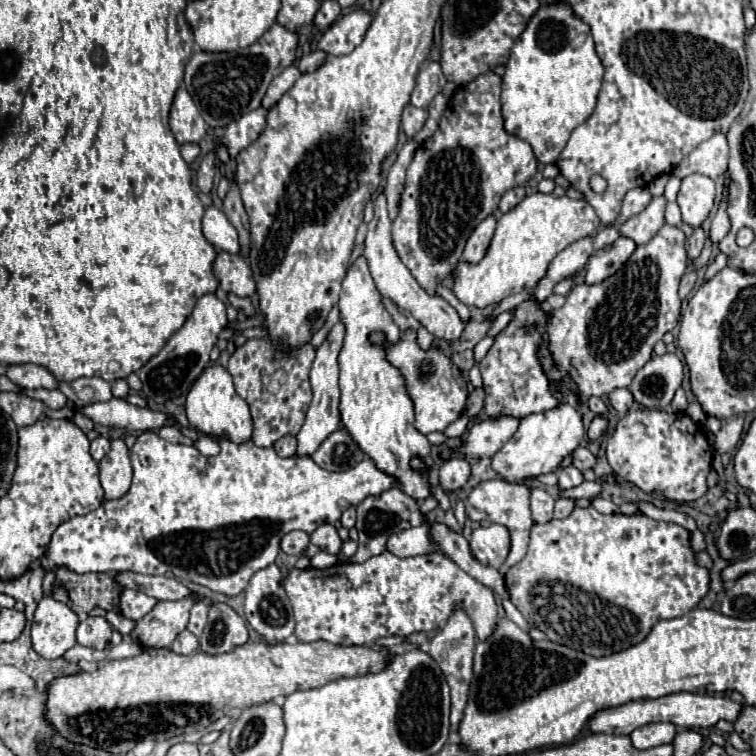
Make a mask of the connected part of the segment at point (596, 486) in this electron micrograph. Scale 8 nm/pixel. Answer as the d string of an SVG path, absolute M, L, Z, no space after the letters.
M583 481L579 487L573 487L573 489L563 489L559 493L559 497L567 497L567 499L579 499L579 497L587 497L587 499L593 499L601 493L603 489L603 483L601 481Z

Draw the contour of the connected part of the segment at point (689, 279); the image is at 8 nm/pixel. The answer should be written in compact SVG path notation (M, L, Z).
M693 269L693 271L687 271L687 273L683 275L681 287L679 287L679 297L681 297L681 299L685 299L685 297L691 293L695 281L697 281L697 271L695 271L695 269Z

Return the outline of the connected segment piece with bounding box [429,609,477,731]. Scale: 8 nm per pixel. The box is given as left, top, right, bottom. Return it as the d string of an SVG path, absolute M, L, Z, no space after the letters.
M455 609L447 621L447 625L431 639L431 657L441 667L447 685L451 687L451 731L459 729L459 723L463 719L463 709L467 705L469 695L469 683L473 679L473 649L475 649L477 637L473 623L469 615L463 609Z

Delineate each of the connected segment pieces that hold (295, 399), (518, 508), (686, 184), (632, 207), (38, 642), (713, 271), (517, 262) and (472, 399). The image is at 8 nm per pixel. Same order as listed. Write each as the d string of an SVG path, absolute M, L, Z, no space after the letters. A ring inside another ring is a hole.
M249 339L243 347L231 355L227 371L233 375L235 391L243 397L253 417L253 443L259 447L271 447L279 437L297 435L305 411L311 403L309 369L315 359L315 347L305 343L297 349L279 351L267 339ZM253 377L253 379L249 379Z
M495 477L491 481L483 481L479 483L467 497L467 517L471 521L475 519L489 519L489 523L499 523L503 527L509 529L509 535L511 535L511 549L517 549L517 555L509 555L507 557L507 563L501 565L499 573L505 575L505 571L509 567L513 567L515 563L519 563L525 553L527 553L527 543L529 543L529 531L531 531L531 525L533 525L533 519L531 519L531 511L529 511L529 487L525 483L511 483L511 481L505 481L501 477Z
M699 175L685 177L677 195L677 205L687 225L701 225L715 205L715 183Z
M639 187L639 189L631 189L625 199L623 199L623 207L621 207L621 215L617 219L617 223L621 225L623 221L627 221L629 217L641 213L651 201L651 193L647 187Z
M45 573L43 579L43 599L37 605L31 637L33 637L33 649L45 657L45 659L57 659L63 657L67 649L71 649L75 641L75 629L79 625L79 617L63 603L55 601L51 597L51 585L55 581L55 573Z
M719 253L717 257L715 257L715 261L707 267L707 271L705 271L705 281L709 281L709 279L713 279L723 267L727 265L727 255L723 255L723 253Z
M545 193L529 195L497 221L497 231L481 263L467 265L461 261L457 265L453 293L465 305L483 309L487 305L497 305L503 297L533 289L559 251L577 239L597 233L599 225L599 217L585 199L569 199L567 195L555 197Z
M475 389L475 391L469 395L469 399L467 399L465 415L467 415L467 417L479 415L479 411L483 409L483 405L485 405L485 393L483 393L483 389Z

